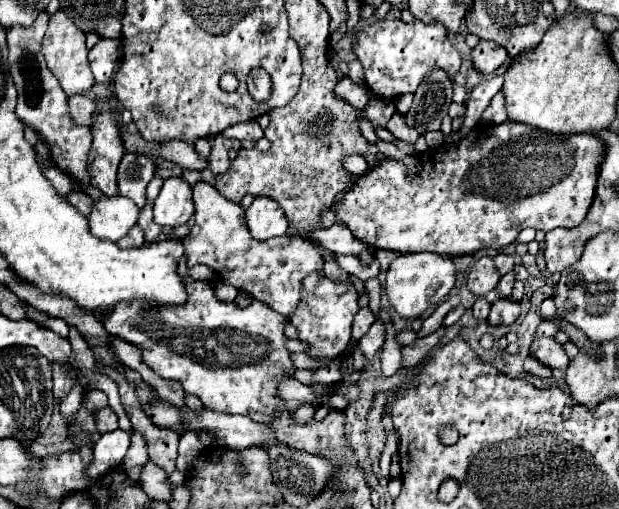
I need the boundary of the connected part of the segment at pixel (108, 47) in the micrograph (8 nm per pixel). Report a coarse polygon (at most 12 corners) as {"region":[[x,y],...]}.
{"region":[[100,40],[90,50],[96,82],[112,80],[120,42]]}

